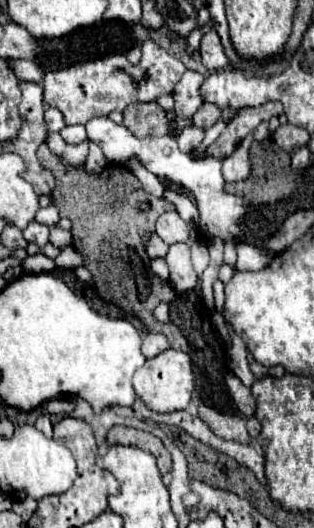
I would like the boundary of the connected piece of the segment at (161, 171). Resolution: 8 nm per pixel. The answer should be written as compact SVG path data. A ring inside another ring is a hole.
M92 118L86 124L86 132L88 132L88 140L96 142L102 148L108 162L126 166L132 158L138 158L152 174L188 188L196 198L198 212L200 212L200 230L204 232L204 236L218 236L222 240L234 240L242 234L240 220L244 218L248 206L246 206L244 198L224 192L222 160L212 158L212 156L194 160L190 154L184 154L178 150L178 144L170 134L136 138L126 126L114 124L108 118Z

